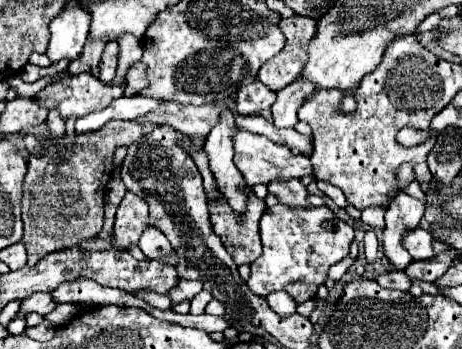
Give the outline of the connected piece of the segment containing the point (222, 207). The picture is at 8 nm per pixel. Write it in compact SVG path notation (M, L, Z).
M249 192L247 212L241 222L235 220L229 204L221 196L219 204L209 204L211 224L215 234L223 240L223 246L233 256L235 264L251 264L261 256L261 240L259 240L259 218L265 210L265 202L259 200L253 192Z

